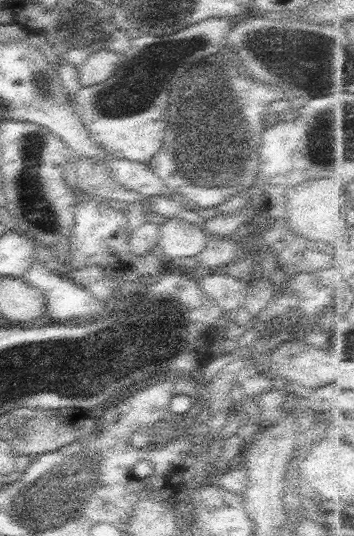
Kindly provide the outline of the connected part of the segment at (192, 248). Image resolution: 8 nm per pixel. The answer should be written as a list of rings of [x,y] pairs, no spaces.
[[[168,218],[160,226],[160,237],[157,247],[163,252],[163,259],[170,258],[196,258],[206,247],[208,236],[203,227],[197,223],[189,222],[182,218]]]

